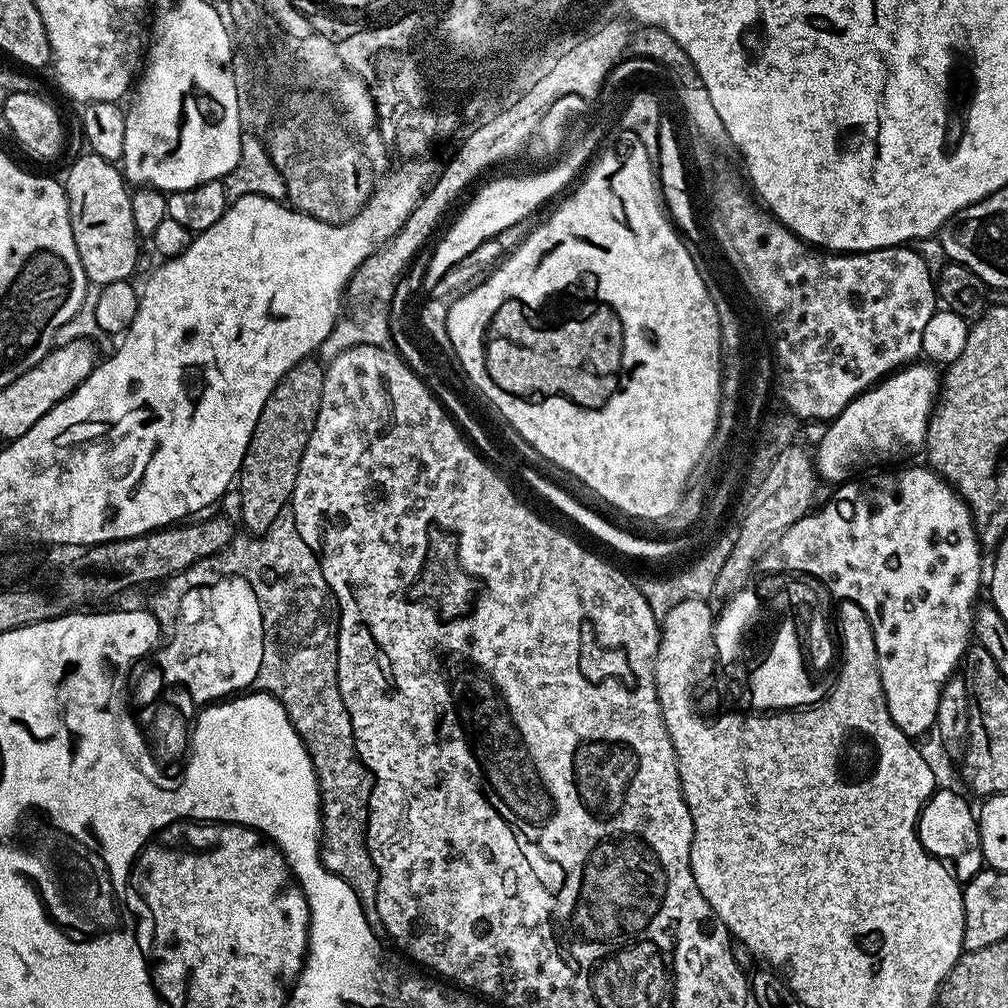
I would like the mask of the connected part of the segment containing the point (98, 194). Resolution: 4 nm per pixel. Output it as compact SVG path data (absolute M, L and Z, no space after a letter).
M83 154L68 168L68 177L63 177L64 193L68 195L68 213L70 226L74 234L74 246L78 246L78 258L89 284L101 286L110 282L132 280L135 277L136 263L140 260L140 241L134 224L131 209L132 192L124 173L113 161Z

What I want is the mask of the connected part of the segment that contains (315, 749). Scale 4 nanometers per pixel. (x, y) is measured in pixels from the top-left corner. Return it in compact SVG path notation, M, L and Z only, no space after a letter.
M266 530L264 536L258 537L237 535L224 549L224 560L228 560L228 564L220 564L220 572L236 568L236 576L250 576L250 584L262 606L262 616L268 619L258 628L258 660L264 668L280 668L278 684L258 684L256 670L242 670L240 694L256 688L269 696L279 695L290 720L300 727L300 733L308 741L307 749L311 751L316 781L320 784L320 860L327 872L342 878L350 890L354 890L372 933L383 937L385 930L376 905L380 871L368 853L368 803L374 781L368 767L356 754L350 714L338 690L338 605L330 598L324 576L320 584L310 584L298 580L294 572L278 570L276 556L272 556L274 566L268 564L264 556L268 552L262 552L260 544L268 542L272 536L274 530Z

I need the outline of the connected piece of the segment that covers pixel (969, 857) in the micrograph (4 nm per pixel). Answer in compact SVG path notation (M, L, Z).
M943 788L933 792L924 804L924 809L920 811L920 841L931 856L938 857L951 867L957 880L967 882L973 880L985 867L978 816L974 808L971 808L958 793Z

